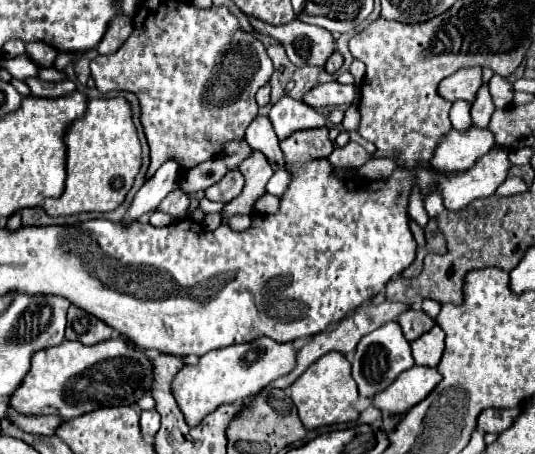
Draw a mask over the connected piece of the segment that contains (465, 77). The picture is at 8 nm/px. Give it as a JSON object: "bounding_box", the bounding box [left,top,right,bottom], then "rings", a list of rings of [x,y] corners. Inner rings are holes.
{"bounding_box":[438,67,482,101],"rings":[[[470,67],[470,69],[458,69],[454,75],[442,79],[438,85],[438,95],[444,97],[446,101],[474,101],[476,91],[482,85],[482,69],[480,67]]]}

